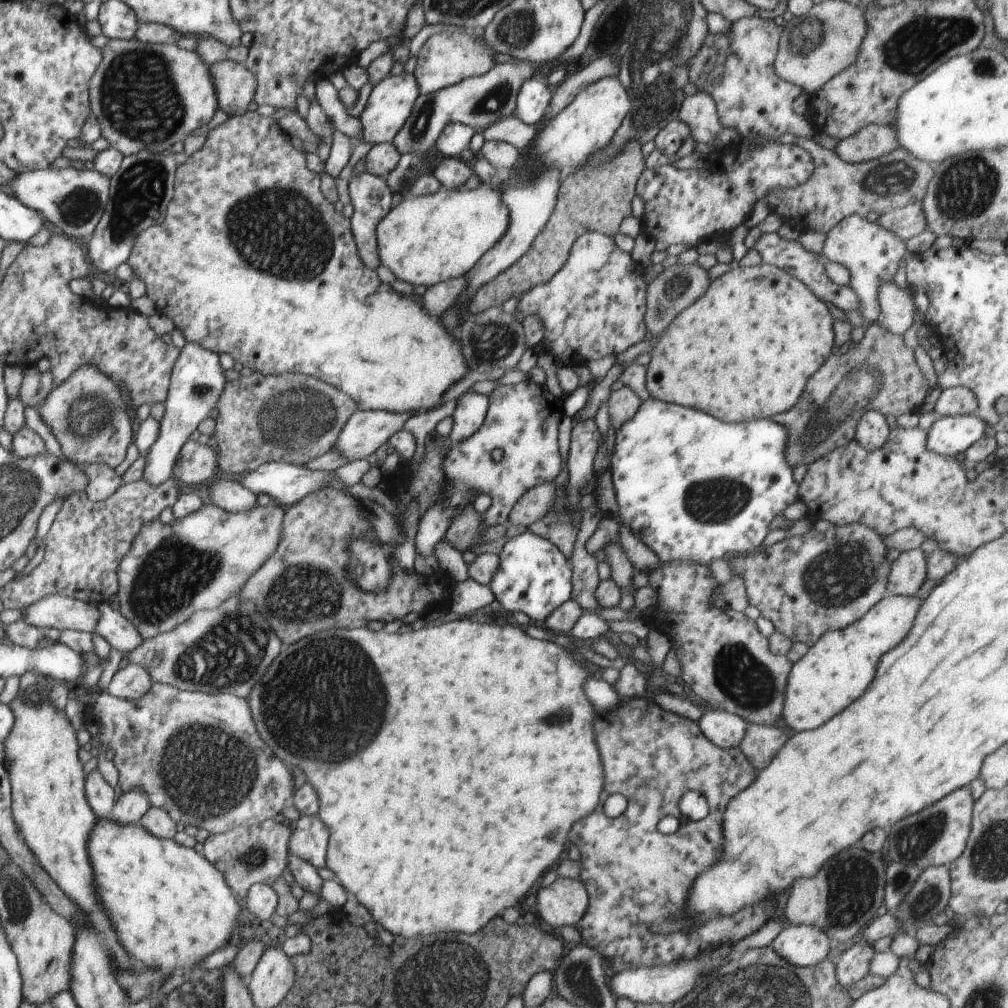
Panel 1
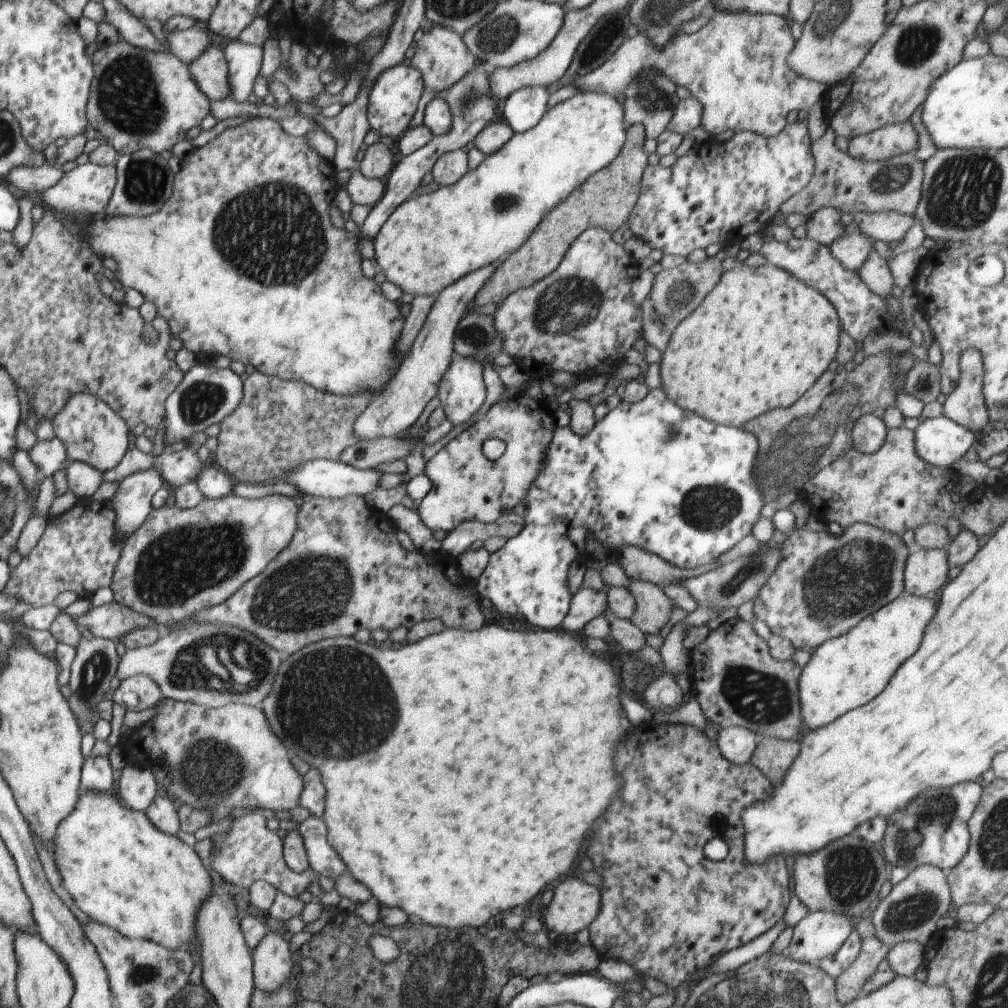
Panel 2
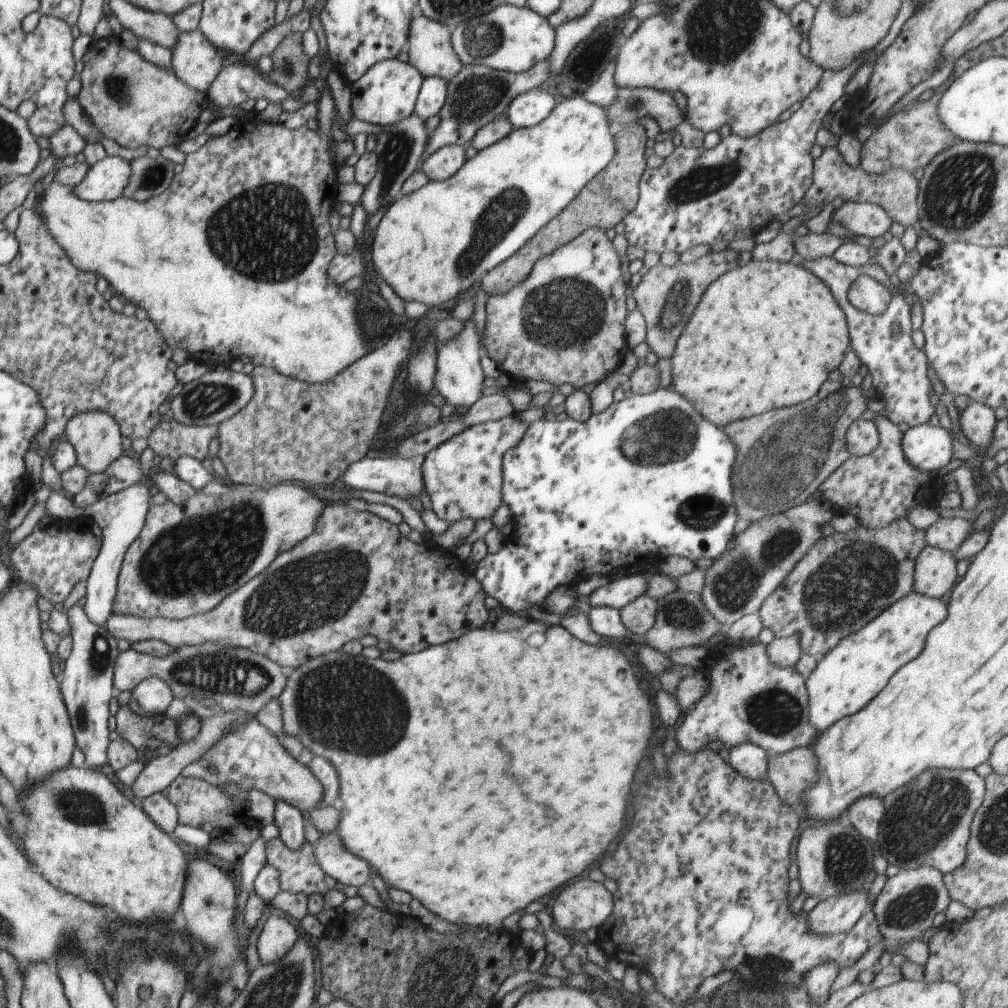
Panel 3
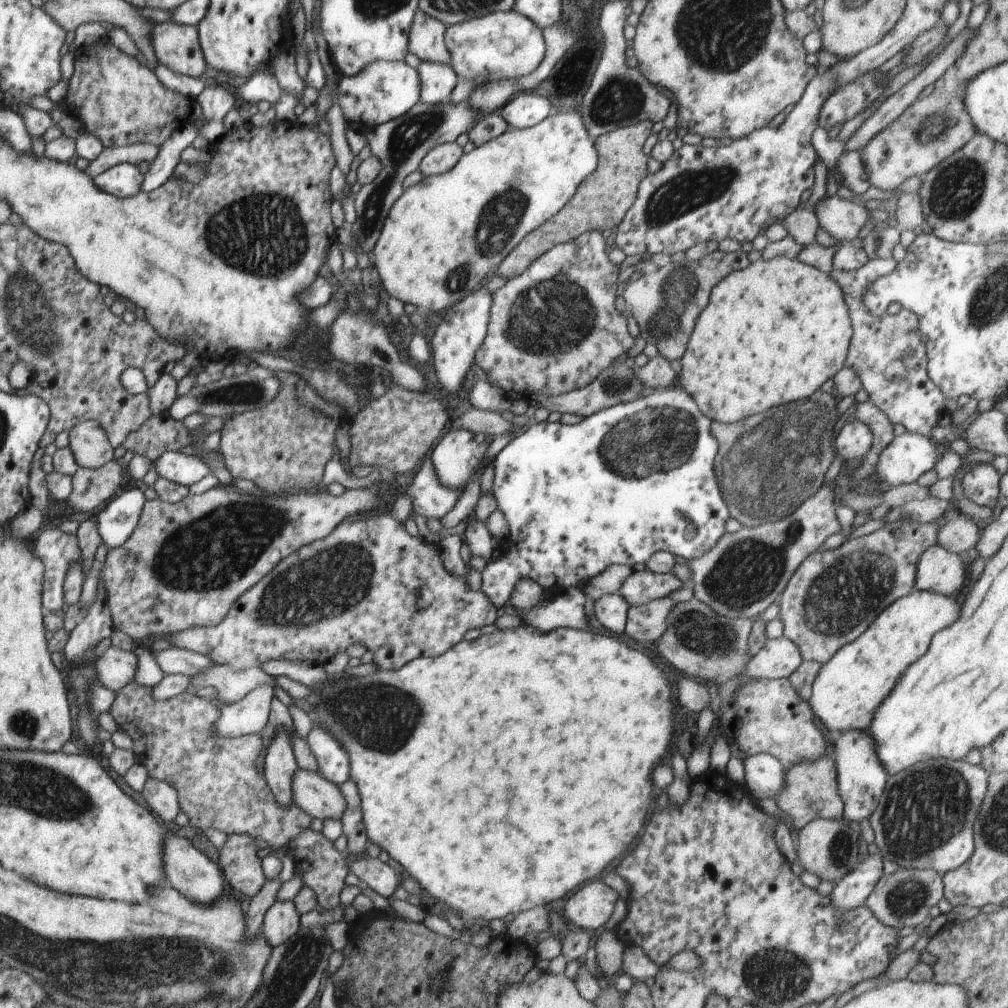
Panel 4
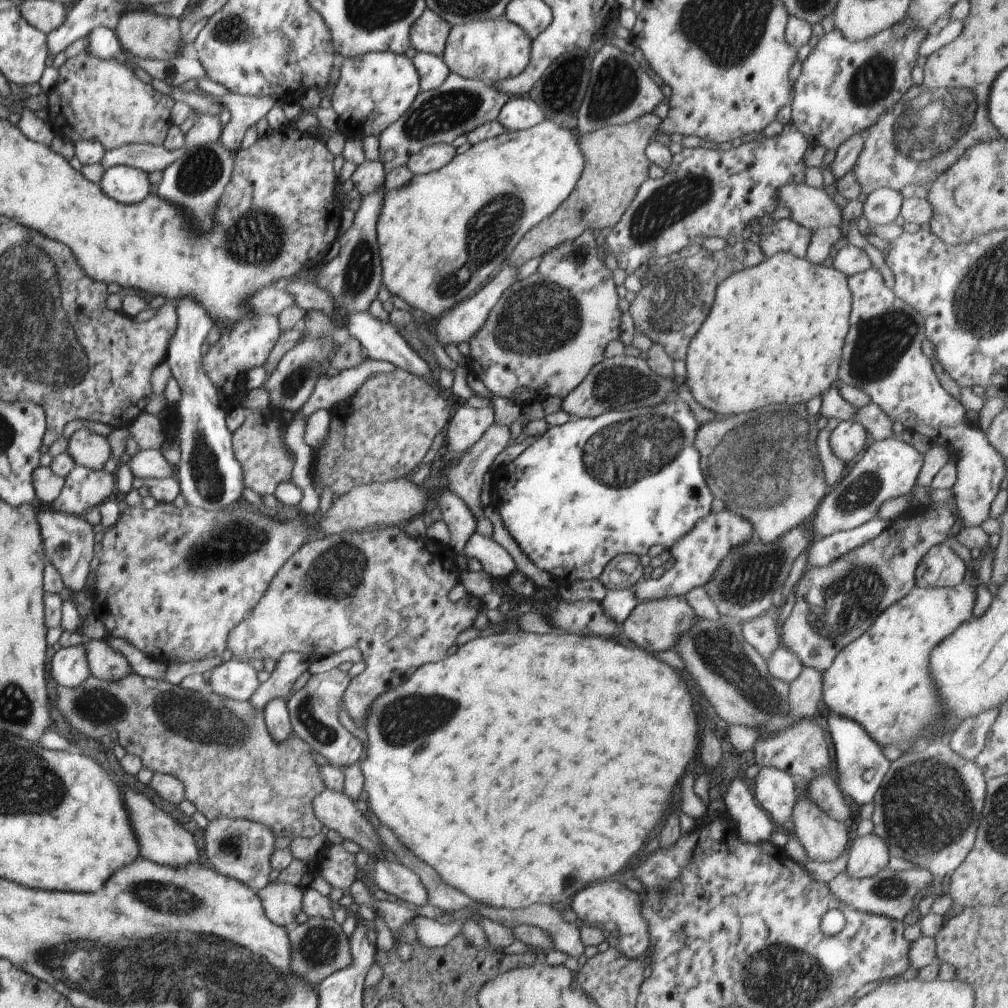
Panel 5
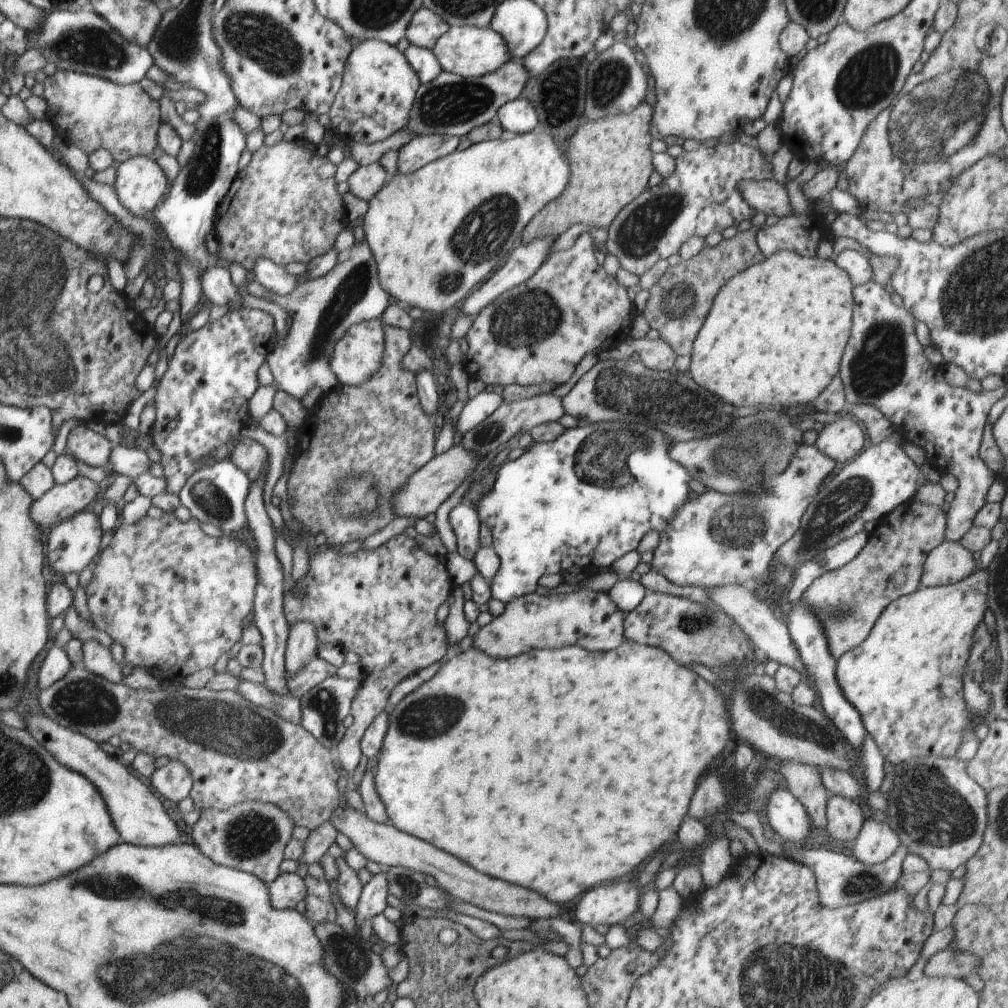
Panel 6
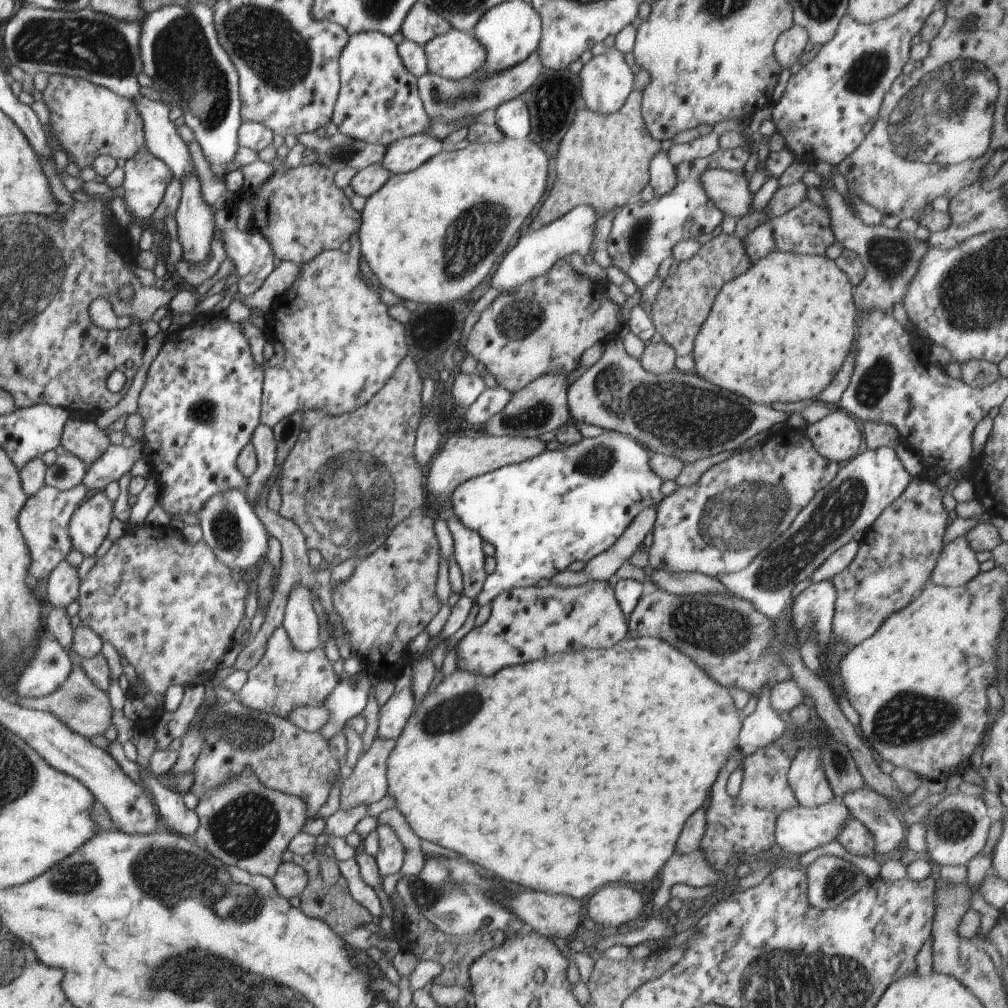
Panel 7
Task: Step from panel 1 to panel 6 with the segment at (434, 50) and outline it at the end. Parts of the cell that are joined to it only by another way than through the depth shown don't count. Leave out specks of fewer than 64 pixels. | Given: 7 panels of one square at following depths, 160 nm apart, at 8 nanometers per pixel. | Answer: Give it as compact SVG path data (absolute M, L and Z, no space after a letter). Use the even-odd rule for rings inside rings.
M420 7L407 26L405 37L412 45L432 50L438 38L440 38L450 25L436 16L429 8Z

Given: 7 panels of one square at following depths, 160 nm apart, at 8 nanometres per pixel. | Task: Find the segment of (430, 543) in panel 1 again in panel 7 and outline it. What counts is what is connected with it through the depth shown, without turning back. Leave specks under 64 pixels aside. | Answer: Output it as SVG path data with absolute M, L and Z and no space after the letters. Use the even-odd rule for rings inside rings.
M500 385L493 388L486 386L475 402L465 411L465 420L470 424L485 424L505 409L512 395L512 392Z

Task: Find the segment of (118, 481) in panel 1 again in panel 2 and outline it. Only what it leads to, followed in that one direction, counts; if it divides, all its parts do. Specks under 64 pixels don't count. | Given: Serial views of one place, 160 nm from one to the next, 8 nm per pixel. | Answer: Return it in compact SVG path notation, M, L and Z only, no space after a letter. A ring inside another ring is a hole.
M72 461L65 470L67 486L78 499L88 500L104 482L103 473L85 462Z

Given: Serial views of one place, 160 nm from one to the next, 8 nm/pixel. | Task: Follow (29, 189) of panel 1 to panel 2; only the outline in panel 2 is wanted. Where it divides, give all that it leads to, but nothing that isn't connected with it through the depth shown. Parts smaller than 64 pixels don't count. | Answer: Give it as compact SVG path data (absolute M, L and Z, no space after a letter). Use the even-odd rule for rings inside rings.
M88 161L64 173L64 176L52 188L37 194L35 200L42 202L45 208L58 211L61 217L84 216L84 218L90 218L92 216L94 218L104 214L103 210L110 202L116 181L116 164L100 166Z

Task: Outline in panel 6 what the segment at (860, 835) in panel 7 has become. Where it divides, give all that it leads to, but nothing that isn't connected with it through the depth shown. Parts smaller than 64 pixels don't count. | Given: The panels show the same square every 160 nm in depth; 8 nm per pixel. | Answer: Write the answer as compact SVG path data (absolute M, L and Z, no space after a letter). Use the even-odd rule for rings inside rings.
M831 796L827 802L826 835L834 843L854 844L863 825L863 810L843 796Z

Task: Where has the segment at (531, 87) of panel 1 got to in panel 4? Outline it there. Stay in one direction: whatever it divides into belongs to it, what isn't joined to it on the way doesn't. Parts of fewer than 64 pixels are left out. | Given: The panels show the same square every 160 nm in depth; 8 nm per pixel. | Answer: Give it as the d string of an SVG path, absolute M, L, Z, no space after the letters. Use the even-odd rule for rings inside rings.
M522 91L500 108L500 114L510 128L523 129L542 122L552 114L552 106L544 96Z

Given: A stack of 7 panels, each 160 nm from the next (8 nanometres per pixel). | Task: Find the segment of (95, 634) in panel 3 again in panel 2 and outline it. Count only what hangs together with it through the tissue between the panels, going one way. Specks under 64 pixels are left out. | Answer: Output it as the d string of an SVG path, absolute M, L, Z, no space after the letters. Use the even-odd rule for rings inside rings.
M82 637L75 649L76 655L71 665L68 684L71 692L70 698L68 698L68 706L74 712L74 716L78 720L78 726L80 726L82 734L85 735L92 733L94 724L100 719L96 708L110 690L111 678L117 676L119 657L113 640L103 639L102 637ZM94 754L86 757L81 768L80 788L82 792L111 793L114 784L112 771L108 757Z

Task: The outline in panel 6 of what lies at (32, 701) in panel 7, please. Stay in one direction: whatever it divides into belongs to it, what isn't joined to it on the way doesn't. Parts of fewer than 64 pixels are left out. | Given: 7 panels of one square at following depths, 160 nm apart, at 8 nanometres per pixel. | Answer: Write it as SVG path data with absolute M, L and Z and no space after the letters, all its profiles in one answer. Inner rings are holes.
M77 665L72 666L70 672L62 680L55 682L50 689L42 689L38 692L38 704L42 708L41 712L48 715L52 720L66 728L78 731L84 736L87 736L93 741L100 742L106 740L111 736L119 736L121 742L128 742L134 746L136 752L147 752L155 758L166 755L171 760L182 761L190 770L193 778L193 787L189 796L193 799L195 810L201 813L204 809L226 810L235 804L244 801L262 801L275 804L279 806L284 812L290 815L295 826L307 828L313 831L321 824L331 820L331 816L339 806L339 793L338 793L338 778L340 778L339 770L334 766L334 760L330 755L330 749L322 746L320 742L314 738L312 733L309 733L302 725L297 725L278 716L273 710L265 709L250 702L244 698L238 690L236 691L215 691L208 687L199 689L189 689L185 687L178 691L171 691L161 688L159 691L149 690L134 690L126 686L123 682L114 684L93 672L90 672L86 667Z

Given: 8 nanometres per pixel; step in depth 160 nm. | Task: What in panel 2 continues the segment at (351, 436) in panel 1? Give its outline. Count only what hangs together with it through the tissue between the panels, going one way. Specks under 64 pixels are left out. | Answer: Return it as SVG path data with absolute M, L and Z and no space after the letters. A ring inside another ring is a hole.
M492 265L475 270L436 296L424 322L424 328L420 330L414 346L410 348L396 376L388 382L384 392L380 392L372 402L369 402L367 409L355 420L353 427L361 439L400 436L403 430L410 428L418 420L426 404L438 394L438 382L452 362L455 354L453 338L458 322L480 287L489 280L493 270Z

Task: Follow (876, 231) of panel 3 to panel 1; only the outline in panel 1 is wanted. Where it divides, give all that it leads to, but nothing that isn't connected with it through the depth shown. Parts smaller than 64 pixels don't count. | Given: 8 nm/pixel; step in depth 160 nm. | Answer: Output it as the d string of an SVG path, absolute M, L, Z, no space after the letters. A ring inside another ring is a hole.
M920 201L909 204L904 208L892 210L888 214L882 214L877 222L882 228L894 232L904 241L922 234L928 226L926 214L924 214Z

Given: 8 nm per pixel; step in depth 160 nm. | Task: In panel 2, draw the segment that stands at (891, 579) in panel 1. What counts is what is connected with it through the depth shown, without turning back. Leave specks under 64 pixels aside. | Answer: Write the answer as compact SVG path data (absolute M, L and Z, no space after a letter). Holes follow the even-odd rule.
M921 549L907 558L904 593L924 596L940 590L948 578L947 549Z

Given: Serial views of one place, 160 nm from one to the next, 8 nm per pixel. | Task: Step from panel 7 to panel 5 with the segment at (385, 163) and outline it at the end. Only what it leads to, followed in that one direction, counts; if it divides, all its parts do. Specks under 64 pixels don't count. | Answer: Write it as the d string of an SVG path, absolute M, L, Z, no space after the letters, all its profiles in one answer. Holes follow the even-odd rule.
M436 143L410 156L406 166L414 175L423 175L446 166L455 156L456 149L452 143Z

